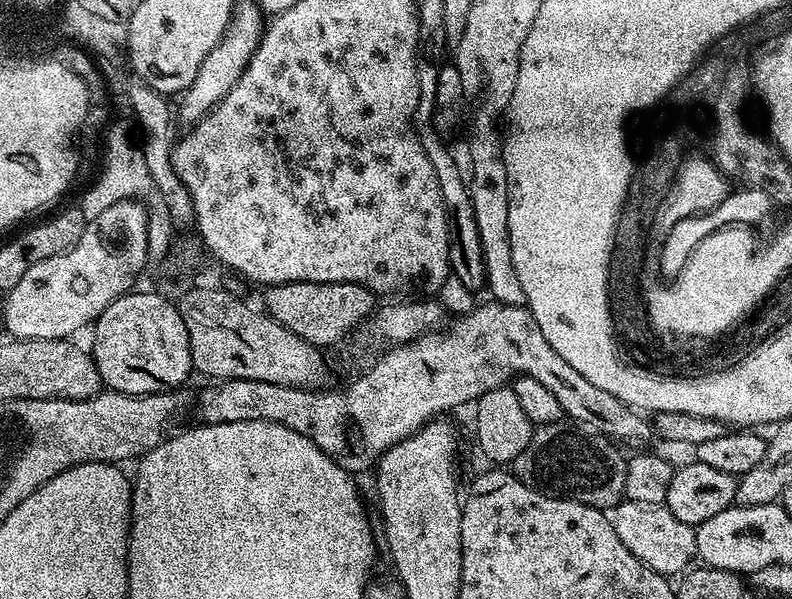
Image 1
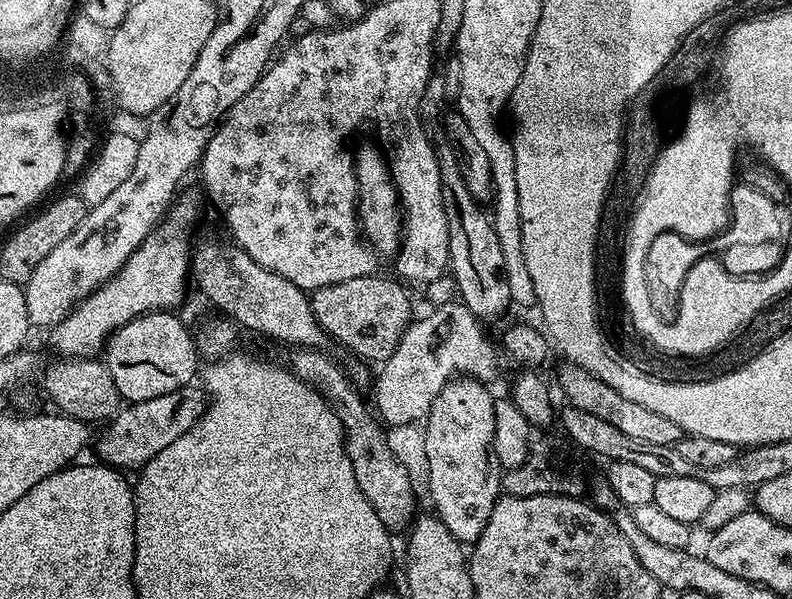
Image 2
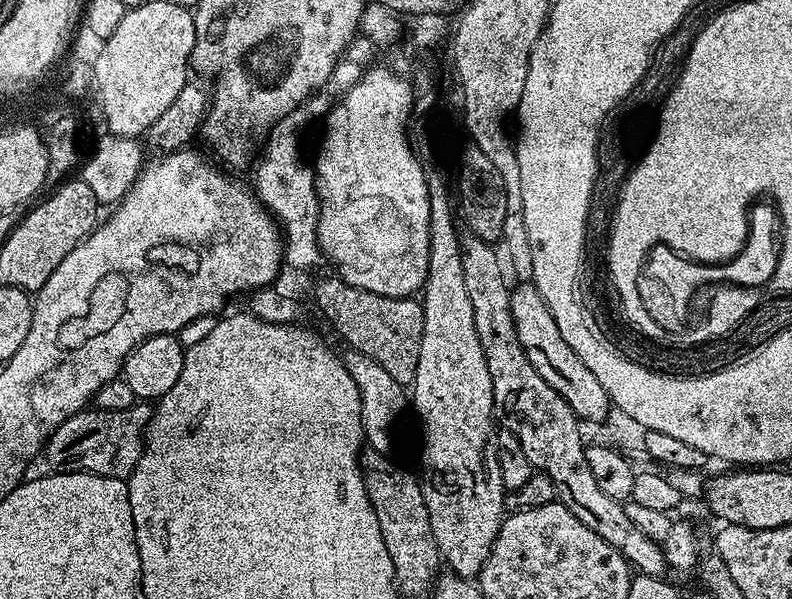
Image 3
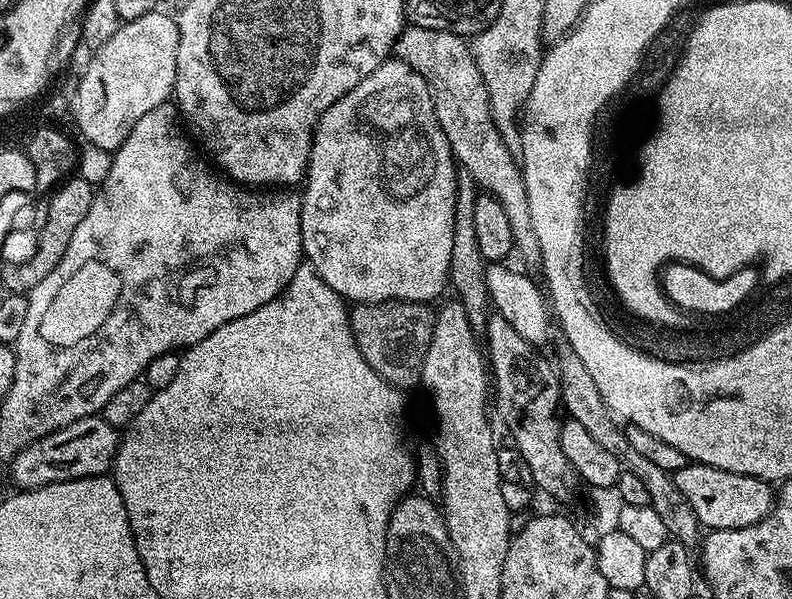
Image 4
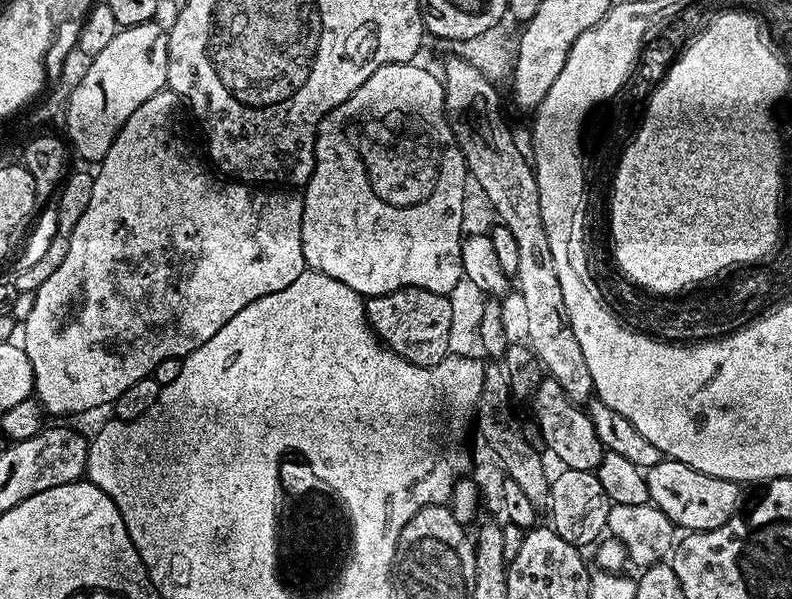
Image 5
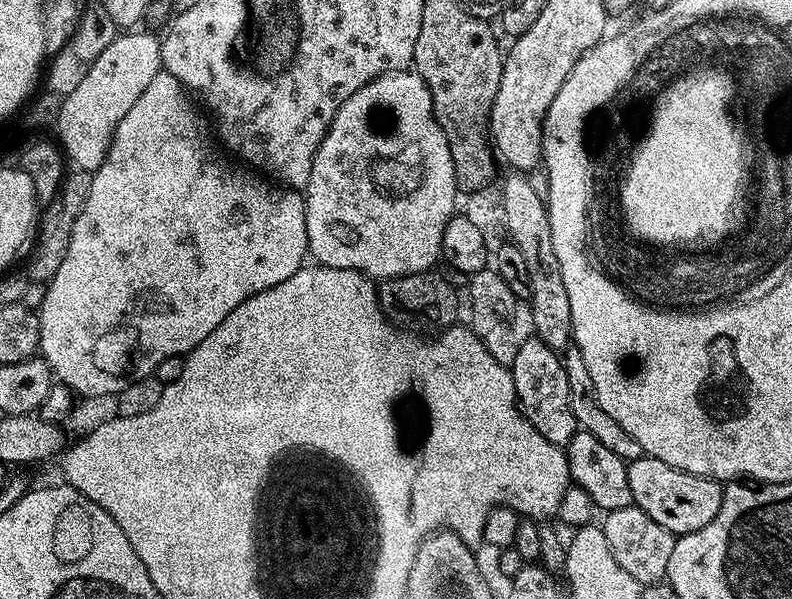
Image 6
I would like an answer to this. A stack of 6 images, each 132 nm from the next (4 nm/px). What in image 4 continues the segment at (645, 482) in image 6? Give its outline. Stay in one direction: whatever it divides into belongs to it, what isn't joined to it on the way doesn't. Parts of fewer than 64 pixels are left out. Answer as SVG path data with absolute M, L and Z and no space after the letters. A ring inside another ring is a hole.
M689 462L682 470L672 473L672 481L682 490L682 498L690 502L690 510L694 510L700 525L708 530L754 526L770 514L774 503L774 488L769 481L705 464Z

